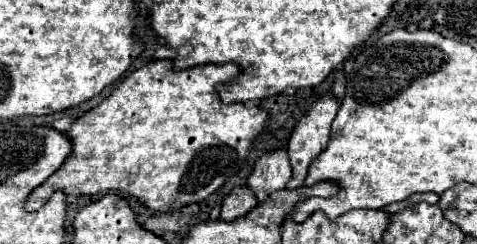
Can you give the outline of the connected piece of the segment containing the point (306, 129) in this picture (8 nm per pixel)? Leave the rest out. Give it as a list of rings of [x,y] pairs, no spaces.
[[[332,94],[322,96],[310,112],[296,124],[292,138],[288,142],[288,158],[292,164],[292,178],[288,182],[288,190],[300,188],[308,176],[308,168],[318,154],[324,152],[330,140],[330,126],[336,118],[340,104]]]

